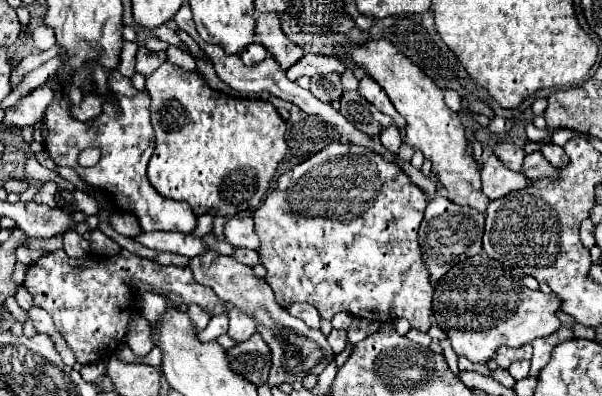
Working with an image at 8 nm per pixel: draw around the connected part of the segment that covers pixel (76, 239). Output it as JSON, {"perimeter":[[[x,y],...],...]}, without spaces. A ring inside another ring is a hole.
{"perimeter":[[[67,231],[63,235],[63,251],[71,257],[79,257],[79,255],[89,255],[89,241],[85,241],[77,231]]]}

